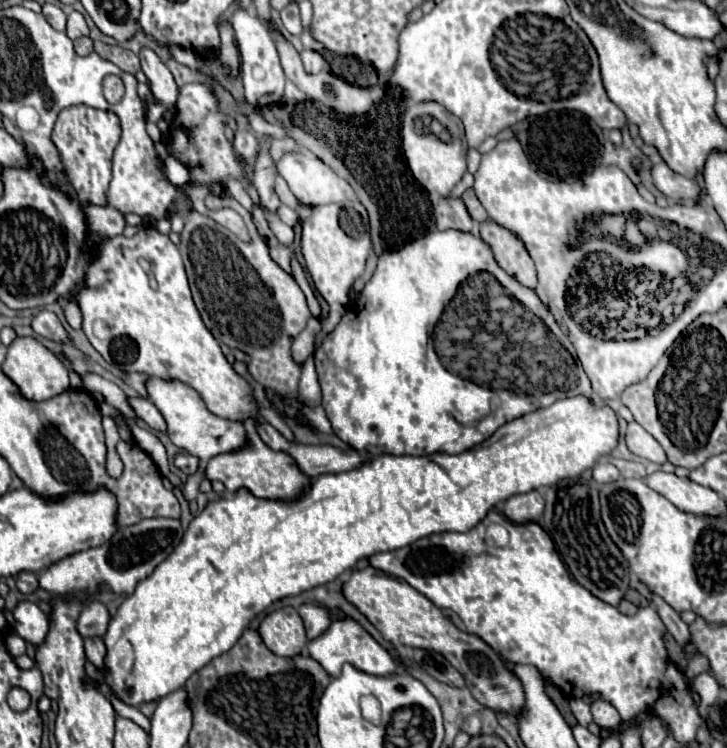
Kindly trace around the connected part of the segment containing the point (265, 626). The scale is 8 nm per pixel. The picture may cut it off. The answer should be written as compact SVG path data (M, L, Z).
M290 606L268 614L262 620L258 632L260 632L264 644L276 656L284 656L284 658L292 658L292 656L300 654L308 642L304 622L298 616L298 612Z

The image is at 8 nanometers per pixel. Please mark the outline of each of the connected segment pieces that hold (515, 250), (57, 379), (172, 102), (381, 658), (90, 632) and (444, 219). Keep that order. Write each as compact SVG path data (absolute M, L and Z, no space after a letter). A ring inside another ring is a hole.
M484 220L480 224L480 236L484 238L484 242L488 242L492 246L494 258L500 264L500 268L508 270L508 274L516 276L520 284L534 288L536 286L536 270L534 270L534 262L524 246L524 242L508 228L492 222L492 220Z
M18 336L8 346L2 370L20 388L22 396L28 398L28 400L34 400L34 402L48 400L48 398L60 394L62 390L66 390L70 386L68 368L64 366L64 362L52 350L48 350L44 344L40 344L32 336Z
M142 48L140 50L140 62L142 62L142 72L146 74L146 78L150 82L152 94L158 100L158 104L150 104L146 108L146 118L150 122L158 122L160 114L176 108L178 86L170 74L170 70L164 66L164 62L158 58L156 52Z
M350 616L334 620L324 634L308 642L308 650L310 650L310 656L316 658L332 678L340 674L344 662L352 662L352 666L368 674L392 674L392 670L398 670L398 664L394 662L394 658Z
M90 602L78 618L78 632L82 638L104 636L108 630L108 622L110 622L108 608L102 602Z
M448 196L438 200L436 226L440 230L454 228L454 230L468 230L468 232L474 232L474 228L476 228L462 198L448 198Z

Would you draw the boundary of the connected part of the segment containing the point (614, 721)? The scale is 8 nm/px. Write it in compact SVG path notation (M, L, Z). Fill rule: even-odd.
M594 700L592 702L592 716L600 728L618 728L622 722L618 710L606 700Z

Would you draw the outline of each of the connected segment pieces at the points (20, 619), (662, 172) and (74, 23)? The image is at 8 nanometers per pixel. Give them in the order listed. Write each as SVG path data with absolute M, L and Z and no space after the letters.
M28 600L18 602L12 614L16 620L14 628L20 638L24 638L26 642L32 642L34 646L44 642L50 624L48 624L48 616L34 602L28 602Z
M654 164L652 168L652 180L656 188L676 200L700 200L700 186L694 178L682 176L674 170L670 170L666 164Z
M72 12L68 16L68 28L66 28L66 34L76 40L80 36L88 36L88 26L86 26L86 20L80 12Z

